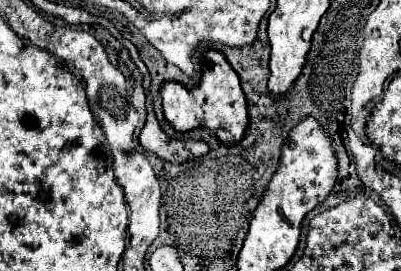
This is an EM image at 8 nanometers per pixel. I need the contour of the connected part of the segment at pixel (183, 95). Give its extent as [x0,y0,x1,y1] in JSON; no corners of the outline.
[161,50,249,146]

